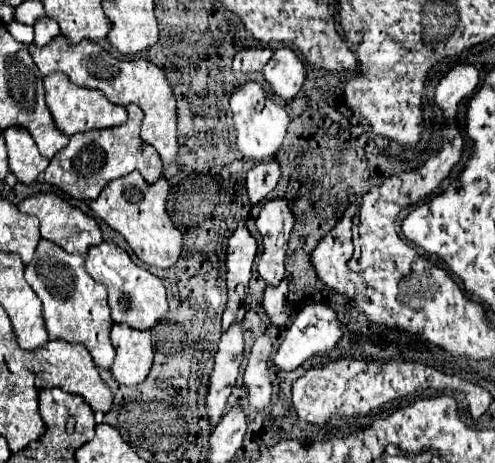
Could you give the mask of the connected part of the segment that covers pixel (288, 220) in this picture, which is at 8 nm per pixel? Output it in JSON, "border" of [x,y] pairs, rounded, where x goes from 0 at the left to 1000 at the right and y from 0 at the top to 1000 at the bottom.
{"border":[[[547,430],[527,447],[519,469],[519,495],[531,512],[531,551],[523,559],[523,594],[543,611],[568,611],[576,594],[576,546],[580,521],[596,482],[580,430]]]}

